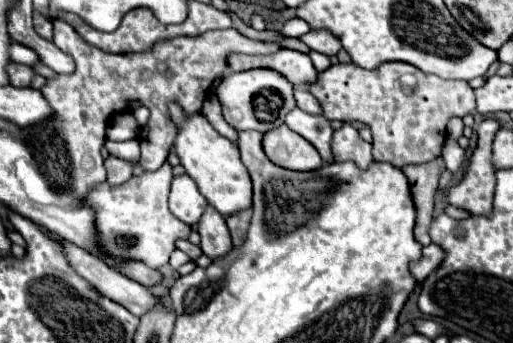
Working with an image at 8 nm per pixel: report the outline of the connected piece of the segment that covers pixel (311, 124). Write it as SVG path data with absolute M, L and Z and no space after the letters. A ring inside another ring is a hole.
M295 108L287 114L285 124L291 126L291 130L299 132L305 140L309 140L325 162L335 162L335 156L331 150L333 128L331 128L331 122L325 120L325 116L313 116Z

